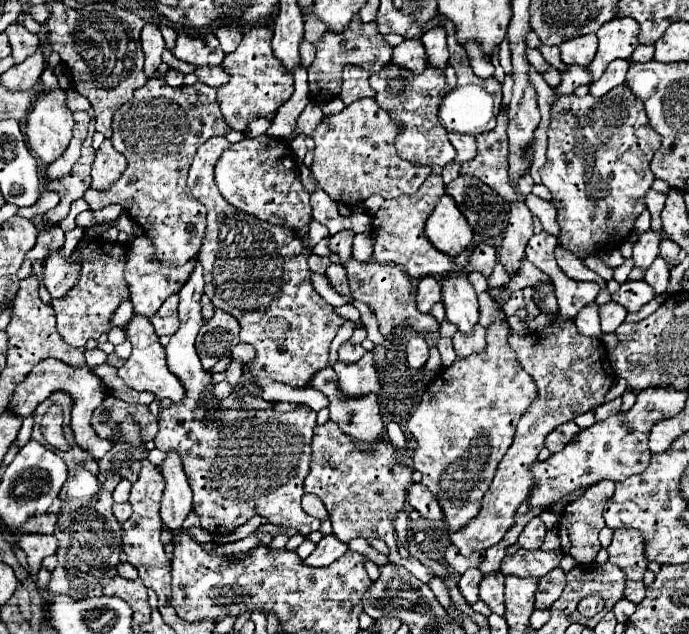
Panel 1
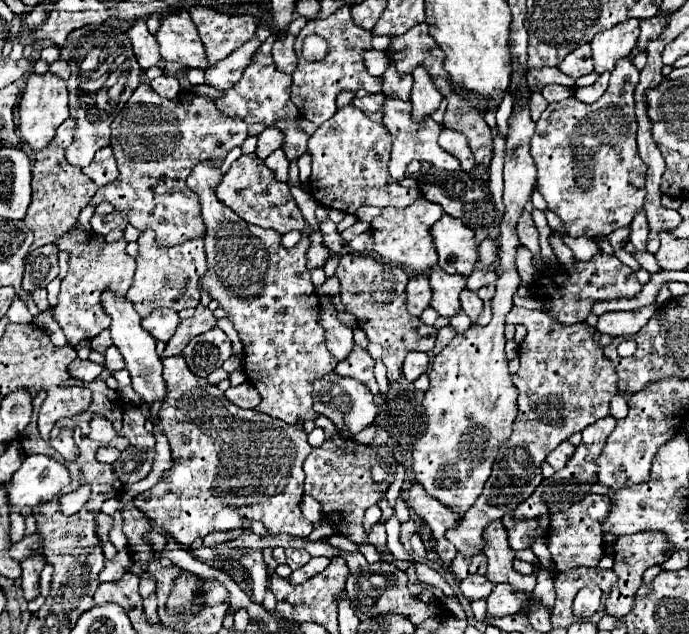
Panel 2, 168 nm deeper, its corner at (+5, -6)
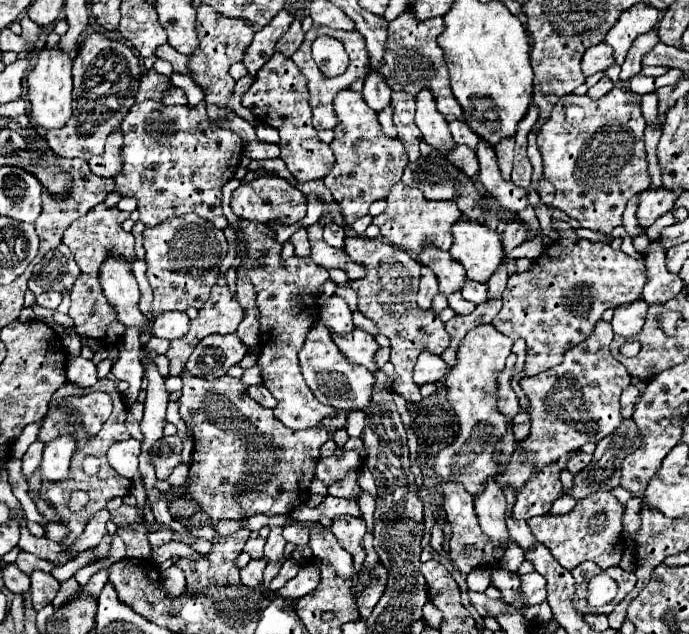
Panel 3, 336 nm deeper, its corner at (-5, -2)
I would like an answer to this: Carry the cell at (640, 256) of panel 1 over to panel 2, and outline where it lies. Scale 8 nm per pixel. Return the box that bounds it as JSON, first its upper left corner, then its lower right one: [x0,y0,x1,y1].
[630,212,650,252]

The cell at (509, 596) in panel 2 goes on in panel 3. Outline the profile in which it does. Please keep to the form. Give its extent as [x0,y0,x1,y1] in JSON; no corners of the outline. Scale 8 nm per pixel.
[520,572,546,606]

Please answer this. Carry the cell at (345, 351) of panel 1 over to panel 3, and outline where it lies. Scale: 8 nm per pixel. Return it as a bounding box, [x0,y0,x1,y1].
[320,296,354,334]

